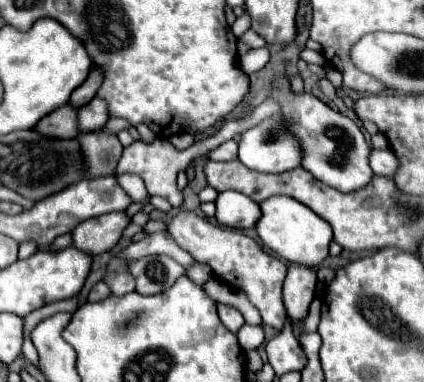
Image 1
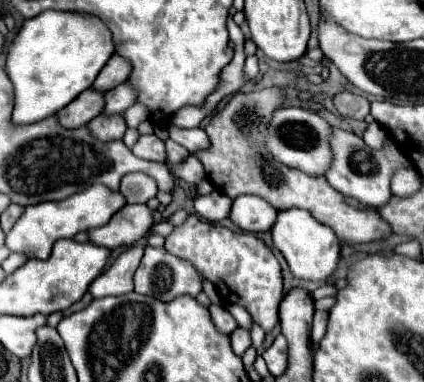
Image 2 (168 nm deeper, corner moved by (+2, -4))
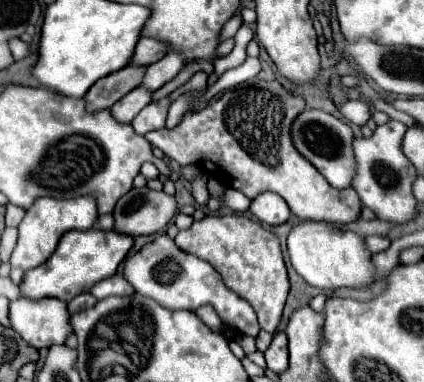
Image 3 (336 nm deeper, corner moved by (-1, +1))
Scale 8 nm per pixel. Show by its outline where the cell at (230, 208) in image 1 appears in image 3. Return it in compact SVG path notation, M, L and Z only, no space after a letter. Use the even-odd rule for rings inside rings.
M264 192L264 194L256 196L252 200L250 212L260 222L266 222L266 224L272 224L272 226L284 224L290 218L290 208L288 208L286 200L282 200L282 196L272 194L272 192Z

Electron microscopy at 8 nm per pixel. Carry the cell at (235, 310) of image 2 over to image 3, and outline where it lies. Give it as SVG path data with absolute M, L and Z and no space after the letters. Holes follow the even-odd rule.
M160 234L156 240L146 244L136 254L128 256L124 262L124 276L134 286L134 290L142 296L150 296L158 304L170 310L198 310L200 306L210 304L216 314L240 334L256 338L260 332L256 312L248 300L226 288L222 276L204 260L186 254L180 250L172 238Z

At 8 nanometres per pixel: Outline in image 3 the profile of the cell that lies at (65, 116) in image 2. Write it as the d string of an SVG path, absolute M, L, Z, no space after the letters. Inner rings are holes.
M126 66L118 72L100 78L86 94L88 108L90 110L110 108L114 102L118 102L130 90L138 88L138 84L142 84L142 72L146 72L146 68L148 66Z

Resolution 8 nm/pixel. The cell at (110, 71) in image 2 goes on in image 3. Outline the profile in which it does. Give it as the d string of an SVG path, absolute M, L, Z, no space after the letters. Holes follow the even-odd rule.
M140 38L132 64L154 64L166 54L168 54L168 44L156 40L156 38Z

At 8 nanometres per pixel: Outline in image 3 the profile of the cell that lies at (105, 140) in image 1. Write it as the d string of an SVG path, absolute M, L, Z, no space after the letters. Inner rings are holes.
M138 86L136 90L132 90L130 94L126 94L124 98L120 98L110 110L114 114L116 120L120 122L132 122L132 118L152 102L152 92L148 88Z

